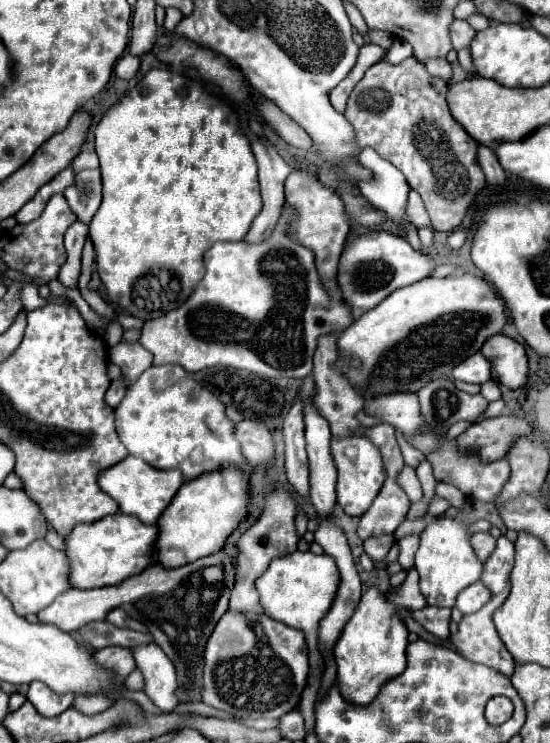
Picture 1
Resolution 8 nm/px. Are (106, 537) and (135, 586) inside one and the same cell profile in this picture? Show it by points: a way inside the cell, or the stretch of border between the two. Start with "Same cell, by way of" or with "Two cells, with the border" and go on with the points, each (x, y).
Two cells, with the border (72, 588), (86, 590), (120, 584), (123, 580), (126, 580), (126, 577), (137, 575), (138, 573), (141, 573), (145, 568), (154, 565)

